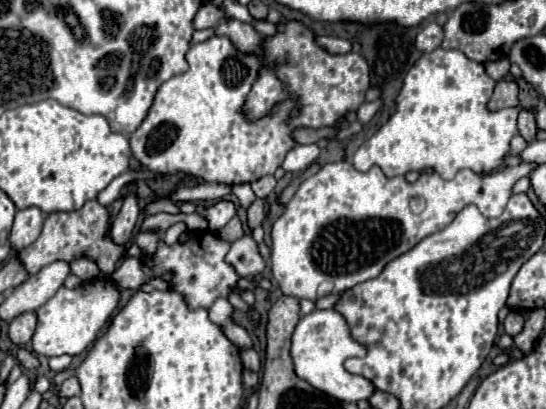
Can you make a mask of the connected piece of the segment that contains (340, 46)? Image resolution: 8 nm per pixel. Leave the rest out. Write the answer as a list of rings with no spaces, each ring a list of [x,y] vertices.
[[[318,36],[320,46],[324,46],[332,54],[346,54],[352,50],[352,44],[342,38],[332,38],[332,36]]]

